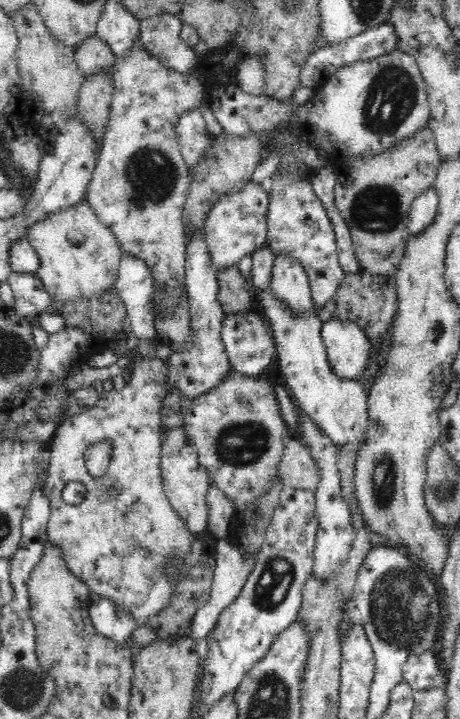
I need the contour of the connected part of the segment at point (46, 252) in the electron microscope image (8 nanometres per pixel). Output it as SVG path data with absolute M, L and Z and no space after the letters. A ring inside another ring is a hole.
M84 198L74 206L63 208L47 216L43 221L31 224L25 230L25 236L40 257L38 276L42 279L46 291L52 297L57 308L61 308L61 305L68 300L95 297L102 292L106 292L108 288L115 284L123 250L120 248L116 235L98 219L98 215Z

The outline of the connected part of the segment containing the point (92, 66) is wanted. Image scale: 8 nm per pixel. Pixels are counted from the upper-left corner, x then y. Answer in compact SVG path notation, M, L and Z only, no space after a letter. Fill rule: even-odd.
M97 35L79 42L76 45L74 57L84 76L96 73L114 73L116 56L108 44Z

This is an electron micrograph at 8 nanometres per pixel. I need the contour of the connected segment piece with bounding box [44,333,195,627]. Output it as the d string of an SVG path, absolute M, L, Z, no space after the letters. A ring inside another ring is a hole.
M124 333L118 335L116 339L110 339L107 344L107 348L117 352L120 358L125 358L127 363L123 367L124 370L129 370L127 379L125 382L119 382L118 385L111 391L102 391L99 393L99 401L94 408L88 408L84 412L79 412L78 416L66 418L64 422L58 424L55 435L49 442L50 462L49 470L47 471L47 478L44 486L50 490L50 496L47 496L50 502L50 516L47 522L47 540L48 543L56 545L61 551L63 559L67 564L68 570L74 573L74 576L82 579L84 584L89 588L91 596L99 594L106 599L110 599L114 605L118 607L124 607L124 611L128 611L132 617L136 619L139 626L144 626L150 622L154 617L160 615L160 612L167 608L172 601L172 592L174 592L174 581L172 581L172 575L166 571L168 564L177 558L177 560L184 560L184 556L190 552L190 546L195 542L195 536L188 529L187 522L180 517L180 515L173 510L170 505L169 499L165 496L163 490L163 479L161 478L161 454L162 454L162 428L163 418L160 415L160 410L164 402L165 396L168 392L168 367L162 364L158 359L142 359L142 357L132 357L132 349L128 345L128 338L124 337ZM104 439L110 439L112 443L112 461L109 465L109 470L105 476L92 477L90 472L89 463L85 456L85 450L95 442L103 441ZM70 481L80 482L86 487L86 499L81 504L76 506L70 506L62 499L62 490Z

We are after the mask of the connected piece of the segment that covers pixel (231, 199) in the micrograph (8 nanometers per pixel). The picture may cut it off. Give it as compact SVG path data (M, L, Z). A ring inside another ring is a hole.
M250 179L241 191L220 195L215 200L206 217L203 231L212 255L212 265L219 272L236 265L243 256L251 255L260 246L267 244L268 203L269 193L254 179Z

